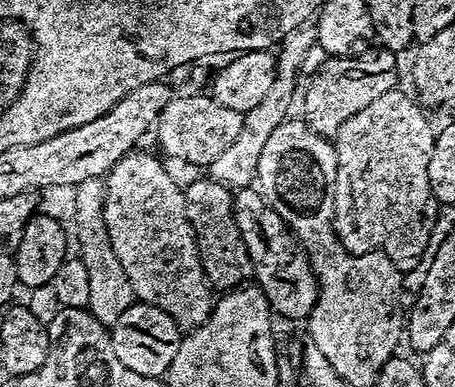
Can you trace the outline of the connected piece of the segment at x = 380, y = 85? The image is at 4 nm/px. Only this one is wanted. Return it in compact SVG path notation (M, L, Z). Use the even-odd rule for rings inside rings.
M383 53L380 59L355 59L356 57L331 57L318 72L306 80L308 92L305 95L305 117L303 122L313 129L313 133L323 135L324 138L334 140L335 135L361 109L368 107L377 97L396 90L395 59L391 53Z

